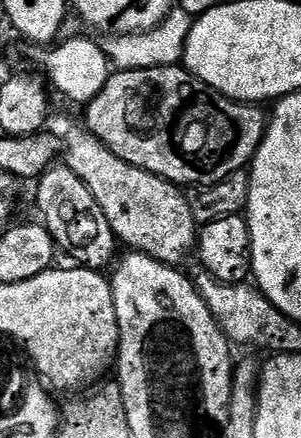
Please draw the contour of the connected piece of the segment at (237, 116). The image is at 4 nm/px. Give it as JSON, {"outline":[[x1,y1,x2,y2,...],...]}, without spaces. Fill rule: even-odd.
{"outline":[[185,66,128,70,127,72,115,71,107,79,107,84,100,90,100,94,96,94,85,105,84,127,112,154,140,170,150,172,154,168,172,168,172,150,166,144,168,138,154,136,150,132,152,130,150,122,146,122,146,118,150,118,150,116,144,116,146,112,150,112,148,100,152,102,152,98,162,96,162,88,164,90,166,88,168,90,184,88,182,92,198,92,200,98,212,98,212,104,220,104,220,108,232,116,232,160,220,168,235,168,241,172,253,161,258,147,262,144,262,139,266,136,267,113,262,113,261,107,253,104,240,104,236,100,229,100,228,97,220,95,204,82,197,80],[154,138,162,138,162,140,154,140]]}

